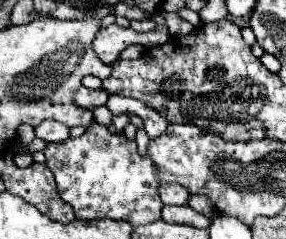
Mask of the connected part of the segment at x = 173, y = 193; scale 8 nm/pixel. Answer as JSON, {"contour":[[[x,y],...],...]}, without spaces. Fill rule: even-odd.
{"contour":[[[161,183],[157,191],[165,205],[185,205],[189,197],[189,191],[177,183]]]}

